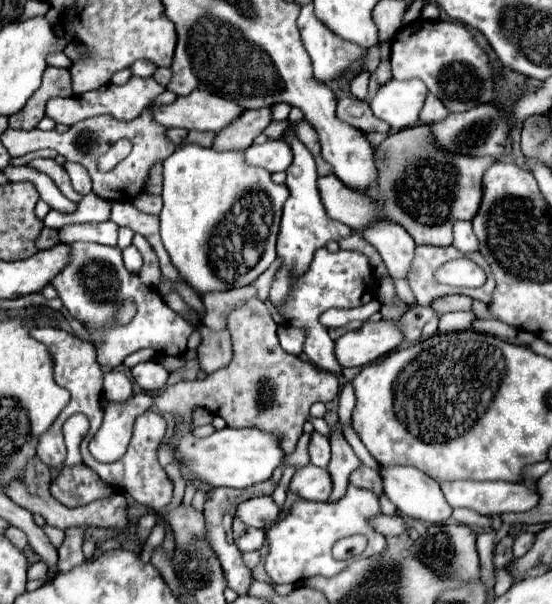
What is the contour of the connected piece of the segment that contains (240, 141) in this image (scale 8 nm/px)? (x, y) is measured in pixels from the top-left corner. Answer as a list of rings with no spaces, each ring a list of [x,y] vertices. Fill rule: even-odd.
[[[271,108],[245,110],[227,128],[217,132],[213,148],[215,150],[245,150],[253,144],[253,138],[259,136],[269,124],[271,124]]]

